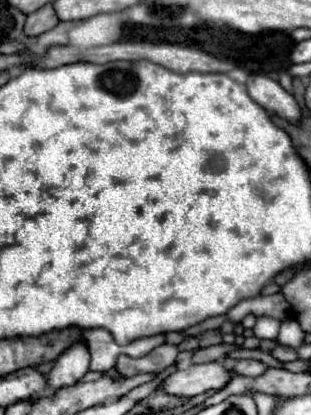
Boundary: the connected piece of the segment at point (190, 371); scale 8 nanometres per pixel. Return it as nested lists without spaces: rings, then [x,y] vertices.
[[[213,361],[205,365],[189,365],[177,369],[159,385],[159,389],[175,397],[193,397],[207,391],[219,391],[229,381],[231,373],[219,361]]]

